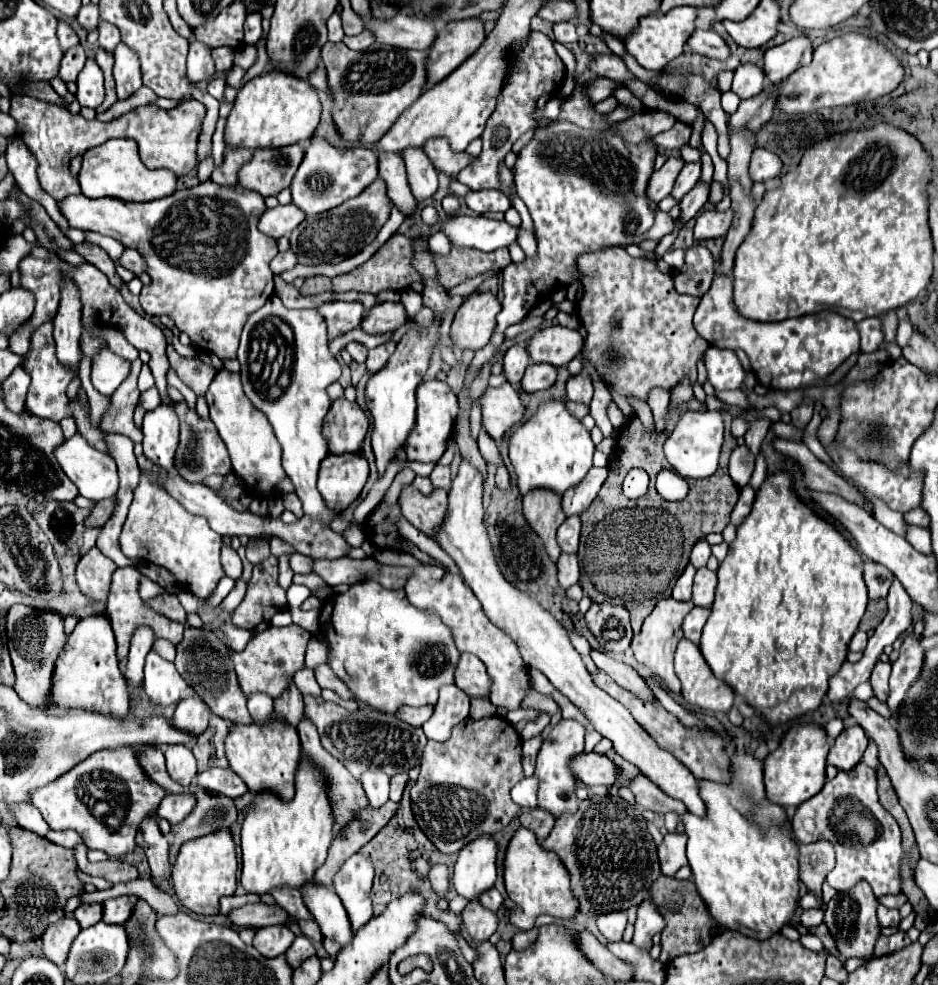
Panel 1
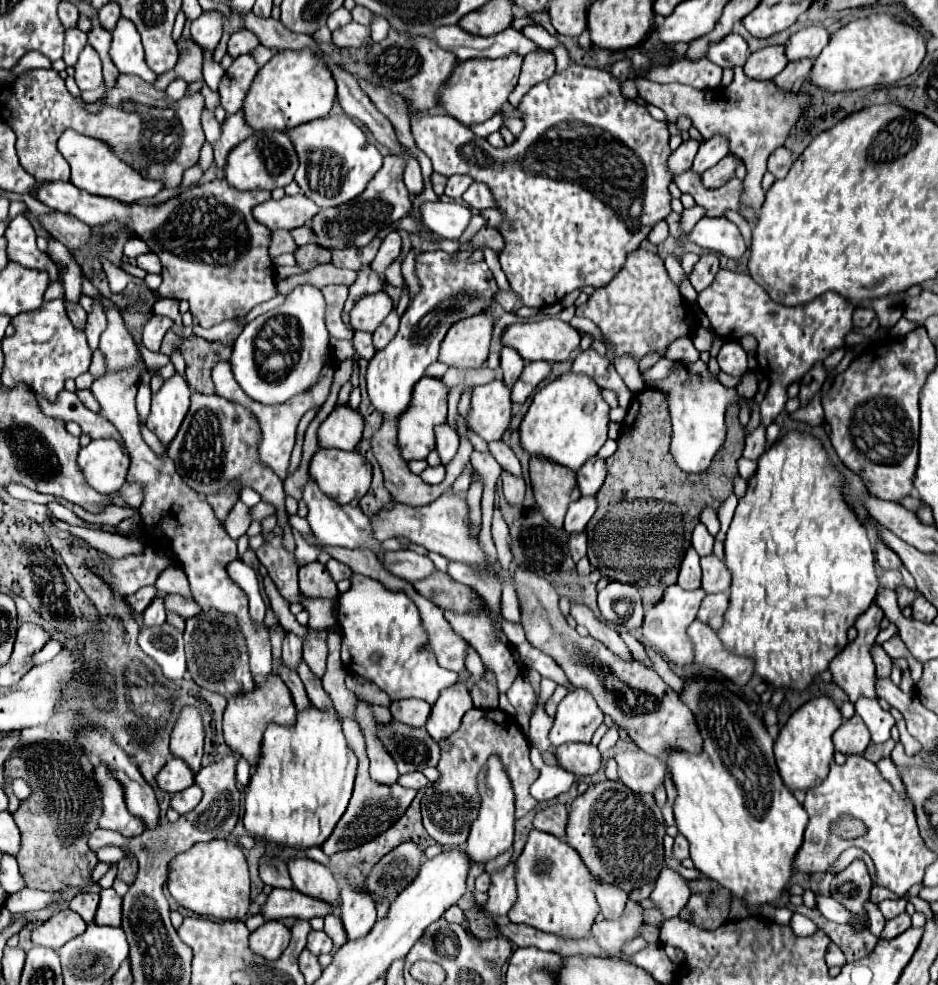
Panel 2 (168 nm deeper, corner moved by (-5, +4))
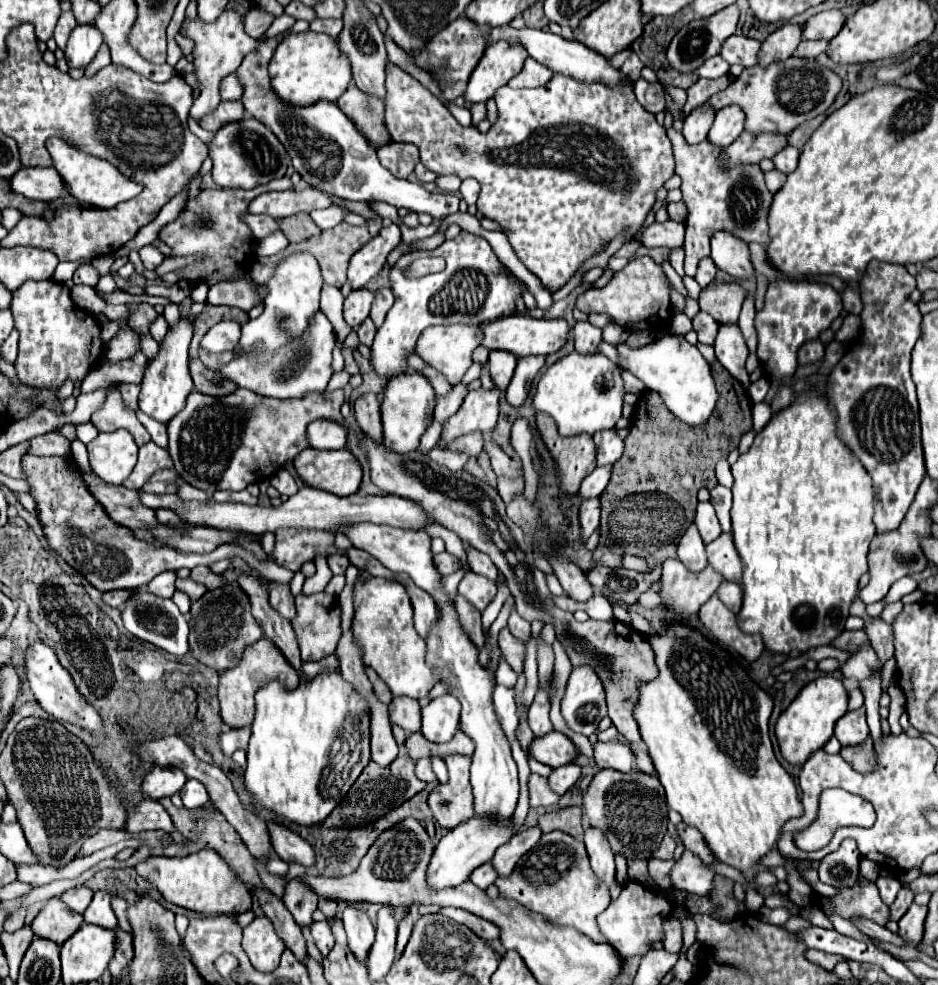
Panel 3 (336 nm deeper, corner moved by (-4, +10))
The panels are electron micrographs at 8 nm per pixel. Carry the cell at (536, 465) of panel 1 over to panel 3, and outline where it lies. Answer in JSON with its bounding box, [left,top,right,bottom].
[533,351,623,437]

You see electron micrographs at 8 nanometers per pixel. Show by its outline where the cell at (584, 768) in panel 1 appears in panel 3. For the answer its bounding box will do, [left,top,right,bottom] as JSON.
[529,731,579,769]

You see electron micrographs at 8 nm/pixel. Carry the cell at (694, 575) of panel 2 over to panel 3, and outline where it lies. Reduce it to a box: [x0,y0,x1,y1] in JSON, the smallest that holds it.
[677,525,707,573]

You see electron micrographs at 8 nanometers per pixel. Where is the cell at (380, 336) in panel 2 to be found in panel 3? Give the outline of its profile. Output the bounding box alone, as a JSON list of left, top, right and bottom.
[371,289,395,327]

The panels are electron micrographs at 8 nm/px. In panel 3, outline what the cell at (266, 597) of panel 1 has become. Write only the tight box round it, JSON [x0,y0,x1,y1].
[271,527,345,571]

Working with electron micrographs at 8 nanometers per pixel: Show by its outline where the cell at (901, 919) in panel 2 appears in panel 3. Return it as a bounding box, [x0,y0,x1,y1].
[889,885,913,921]

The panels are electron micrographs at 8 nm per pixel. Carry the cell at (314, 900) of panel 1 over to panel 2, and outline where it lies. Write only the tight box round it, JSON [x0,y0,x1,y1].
[288,857,340,903]

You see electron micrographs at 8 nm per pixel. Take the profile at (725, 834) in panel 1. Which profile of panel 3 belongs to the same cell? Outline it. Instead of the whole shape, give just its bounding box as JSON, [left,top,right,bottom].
[635,625,803,871]

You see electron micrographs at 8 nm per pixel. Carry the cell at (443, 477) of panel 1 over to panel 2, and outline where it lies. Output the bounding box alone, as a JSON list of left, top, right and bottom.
[434,421,460,465]

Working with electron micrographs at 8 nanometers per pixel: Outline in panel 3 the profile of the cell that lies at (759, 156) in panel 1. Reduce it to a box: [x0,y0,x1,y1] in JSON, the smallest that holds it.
[773,145,799,173]

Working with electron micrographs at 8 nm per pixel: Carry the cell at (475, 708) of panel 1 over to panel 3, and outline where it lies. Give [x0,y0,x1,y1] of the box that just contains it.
[455,595,485,651]

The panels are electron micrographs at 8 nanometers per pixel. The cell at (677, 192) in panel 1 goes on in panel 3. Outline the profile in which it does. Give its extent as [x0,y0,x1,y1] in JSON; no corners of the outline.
[707,105,745,147]

